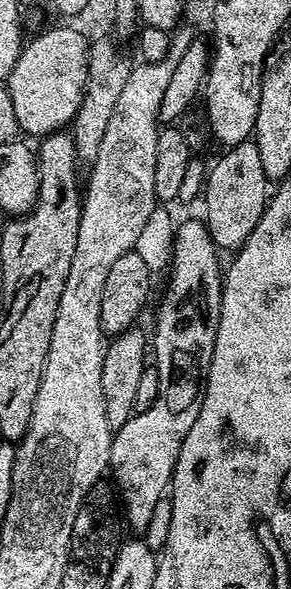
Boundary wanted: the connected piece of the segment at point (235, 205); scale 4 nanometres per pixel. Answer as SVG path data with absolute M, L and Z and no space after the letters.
M255 140L243 141L241 145L225 148L223 152L224 154L217 159L216 166L213 169L211 166L206 173L202 194L202 217L217 250L235 251L241 249L246 239L250 239L254 227L258 227L270 200L270 182L266 171L262 171L262 159L258 155Z

